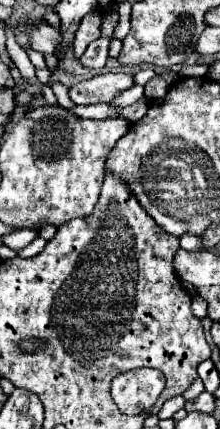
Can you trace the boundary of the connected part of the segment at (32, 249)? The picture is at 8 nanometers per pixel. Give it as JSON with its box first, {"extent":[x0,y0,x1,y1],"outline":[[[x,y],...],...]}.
{"extent":[18,236,48,258],"outline":[[[40,236],[34,240],[34,242],[30,242],[26,248],[22,248],[22,250],[18,250],[18,256],[20,258],[32,258],[32,256],[36,256],[36,254],[40,254],[42,250],[44,250],[44,246],[46,246],[48,242],[46,240],[42,240]]]}

